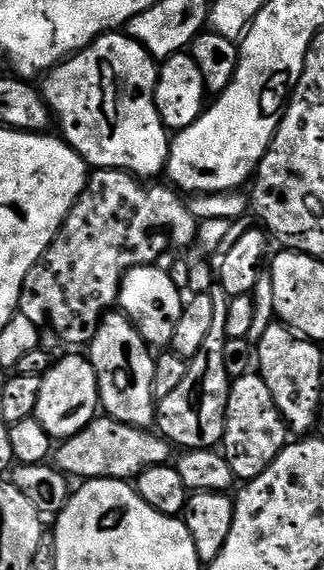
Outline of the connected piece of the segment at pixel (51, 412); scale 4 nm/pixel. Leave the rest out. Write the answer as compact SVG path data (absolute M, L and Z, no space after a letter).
M66 355L59 358L50 372L42 376L40 402L36 404L34 418L48 429L51 440L70 439L80 433L99 414L98 378L89 358L82 355Z

